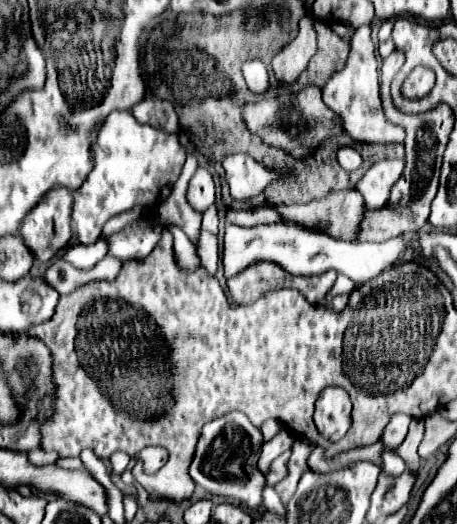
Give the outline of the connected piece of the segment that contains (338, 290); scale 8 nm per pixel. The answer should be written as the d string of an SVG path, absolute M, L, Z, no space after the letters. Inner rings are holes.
M338 275L337 279L327 294L323 304L329 304L331 299L338 294L350 294L356 288L355 282L344 275Z

